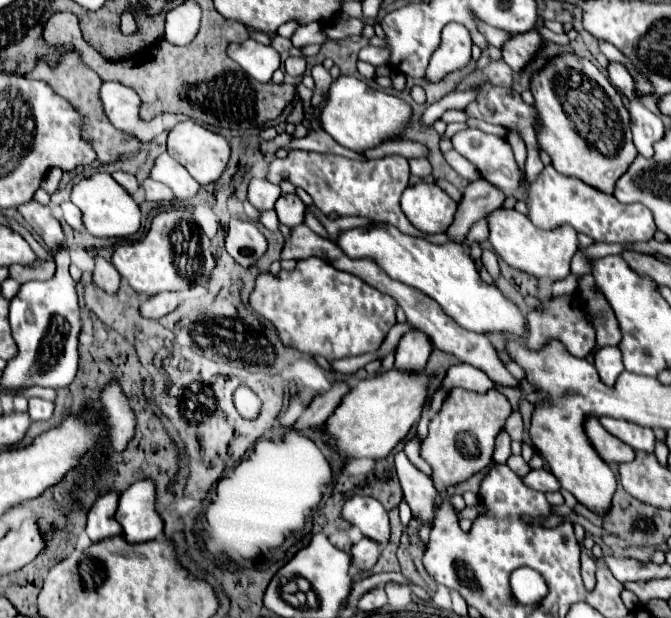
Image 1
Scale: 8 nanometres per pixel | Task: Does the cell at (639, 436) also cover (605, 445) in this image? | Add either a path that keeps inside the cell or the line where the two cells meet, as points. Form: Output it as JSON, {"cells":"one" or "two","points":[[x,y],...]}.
{"cells":"two","points":[[598,417],[601,427],[604,427],[605,431],[609,432],[609,435],[622,440],[624,444],[628,444],[635,451]]}

